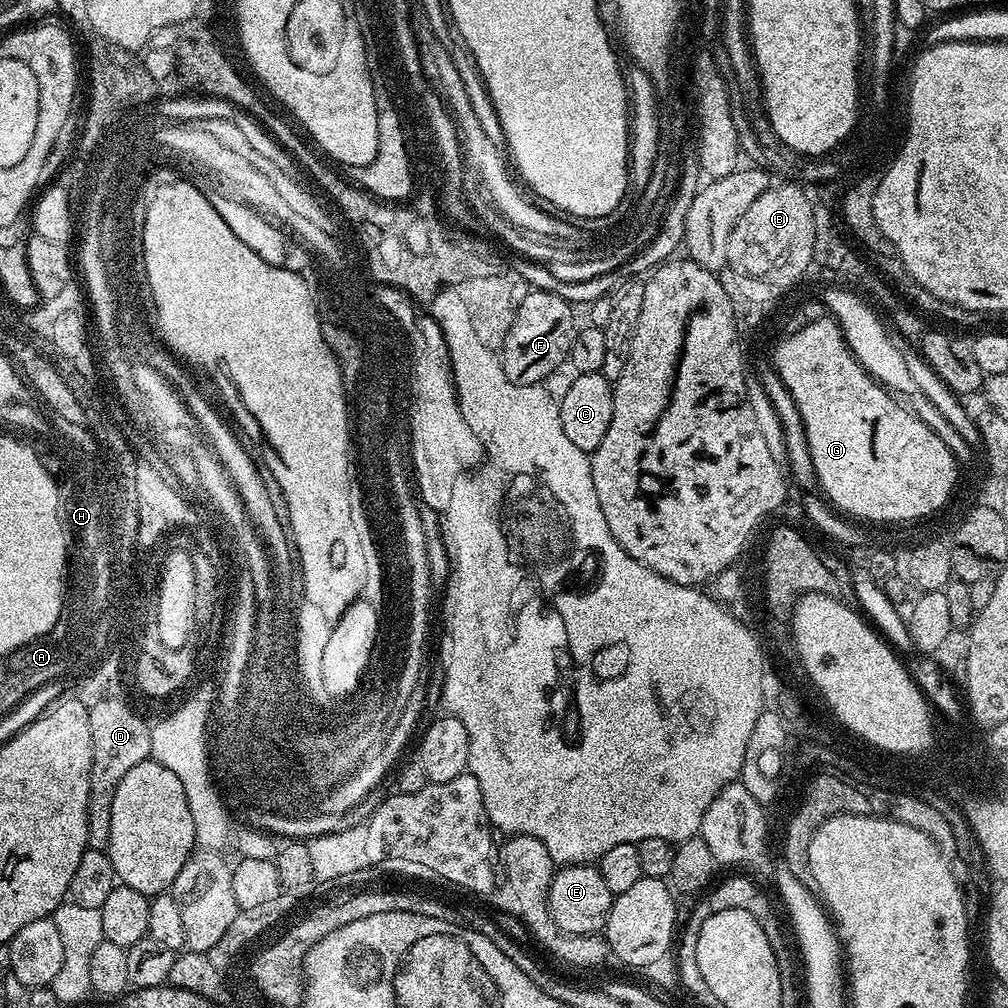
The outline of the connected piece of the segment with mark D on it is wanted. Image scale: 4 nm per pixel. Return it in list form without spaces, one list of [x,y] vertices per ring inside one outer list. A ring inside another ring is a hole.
[[[124,699],[119,703],[101,703],[89,707],[90,746],[92,747],[92,773],[90,774],[90,794],[88,795],[88,847],[105,851],[110,838],[110,810],[118,782],[152,755],[151,727],[143,715],[140,716]]]

